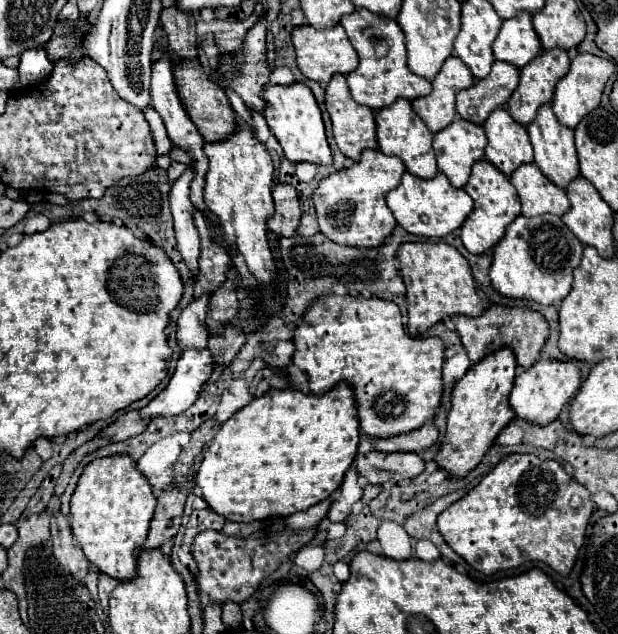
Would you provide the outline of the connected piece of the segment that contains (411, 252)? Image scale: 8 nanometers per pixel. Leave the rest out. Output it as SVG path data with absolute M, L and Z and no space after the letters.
M402 243L398 247L400 273L406 283L408 301L408 333L422 335L430 325L442 321L446 315L480 315L484 311L482 301L476 295L474 277L468 261L460 251L448 243Z

